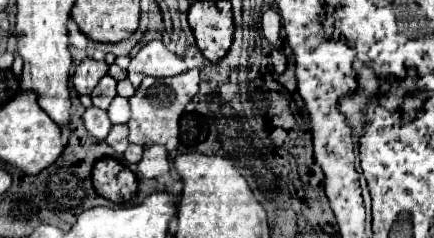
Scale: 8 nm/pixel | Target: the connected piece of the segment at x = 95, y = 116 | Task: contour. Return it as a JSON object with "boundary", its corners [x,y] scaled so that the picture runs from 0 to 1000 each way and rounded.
{"boundary":[[[210,445],[210,454],[196,462],[191,513],[196,513],[200,546],[205,546],[219,580],[228,580],[228,588],[242,588],[247,563],[251,563],[251,546],[256,546],[256,504],[251,504],[247,471],[233,462],[233,454],[219,454],[219,445]]]}

